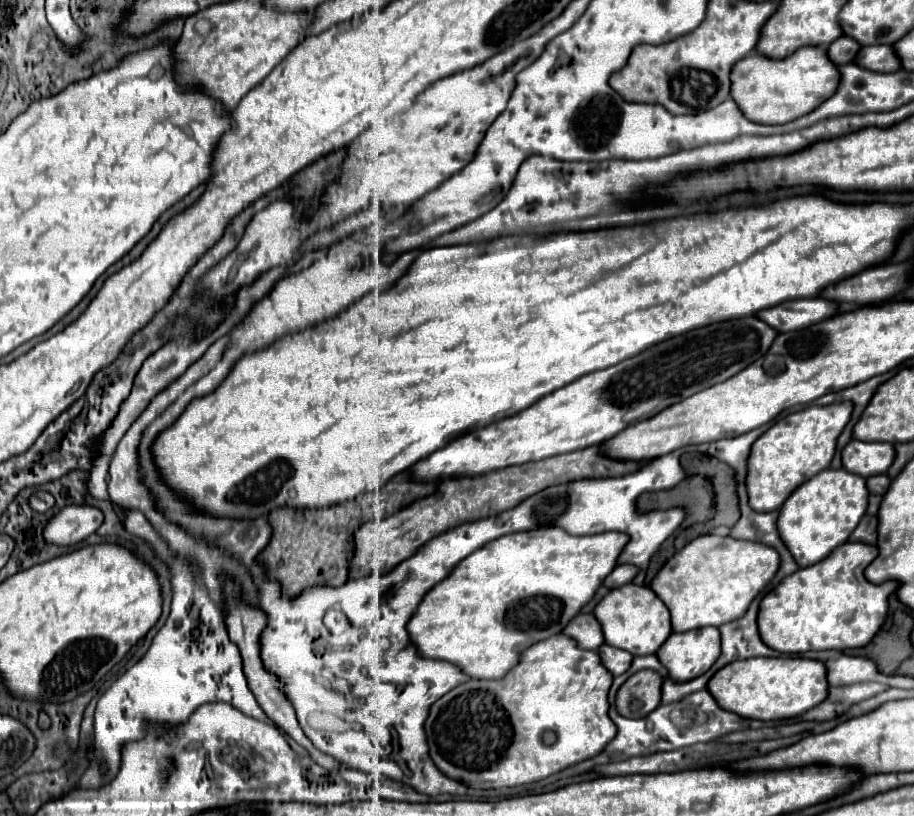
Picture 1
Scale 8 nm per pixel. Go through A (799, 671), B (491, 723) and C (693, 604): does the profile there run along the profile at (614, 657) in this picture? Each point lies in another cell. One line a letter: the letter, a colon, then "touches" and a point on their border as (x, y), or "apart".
A: apart
B: touches (603, 664)
C: apart

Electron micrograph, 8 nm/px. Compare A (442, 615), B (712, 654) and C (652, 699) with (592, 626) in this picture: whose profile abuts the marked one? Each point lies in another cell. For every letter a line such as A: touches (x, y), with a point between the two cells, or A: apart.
A: touches (569, 622)
B: apart
C: apart

